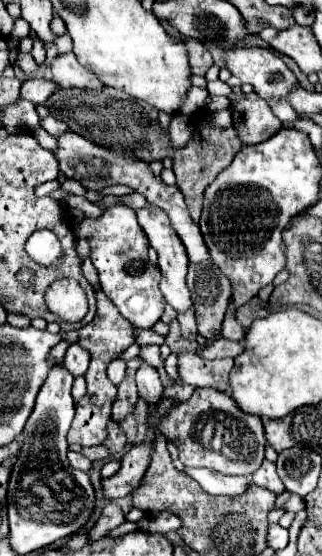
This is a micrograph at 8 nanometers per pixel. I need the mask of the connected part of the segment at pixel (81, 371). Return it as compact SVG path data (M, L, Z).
M71 344L65 352L63 364L67 366L67 370L73 376L85 376L87 368L89 368L89 352L85 348L81 348L79 344Z

